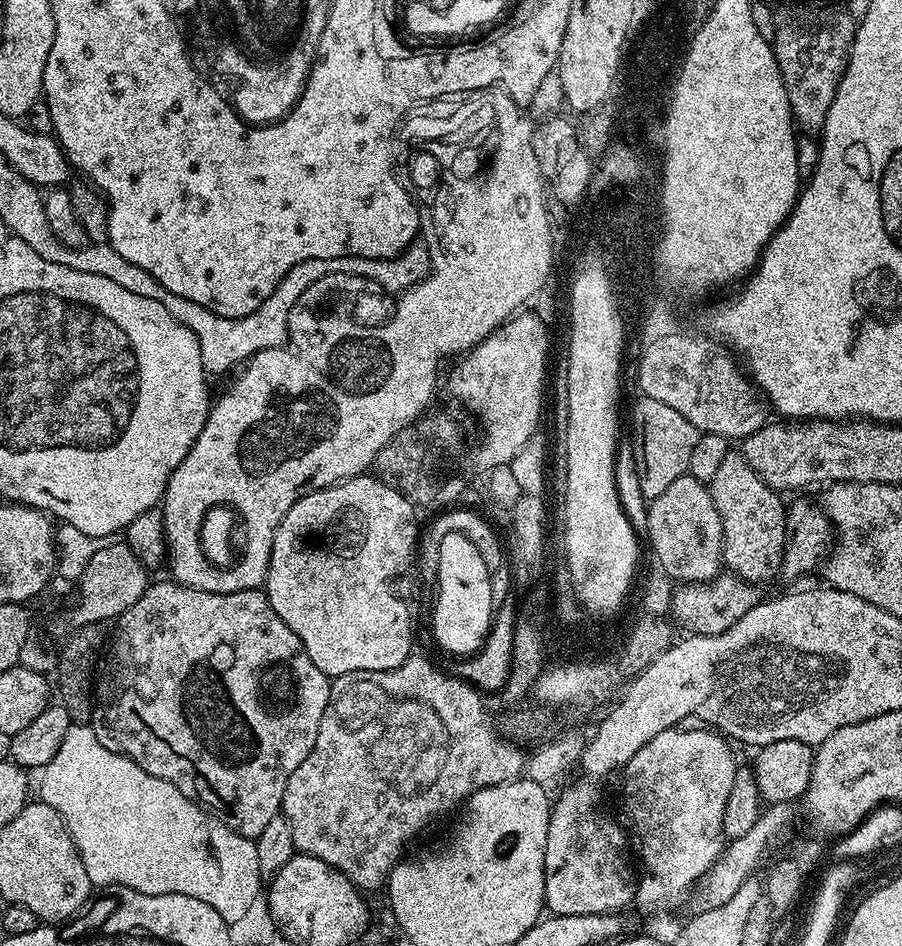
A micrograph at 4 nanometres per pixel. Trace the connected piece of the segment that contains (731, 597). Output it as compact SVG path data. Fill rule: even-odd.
M720 574L707 583L681 583L673 591L670 616L677 629L685 628L685 633L694 636L722 634L742 618L742 614L750 614L754 606L762 599L761 589L740 577L731 574Z

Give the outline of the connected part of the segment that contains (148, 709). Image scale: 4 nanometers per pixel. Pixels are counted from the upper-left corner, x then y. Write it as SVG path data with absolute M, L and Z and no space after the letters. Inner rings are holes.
M165 578L157 584L156 581L149 583L142 598L138 598L138 602L130 606L130 610L116 617L114 627L116 629L110 632L110 643L107 645L106 655L102 660L102 671L94 688L90 726L96 732L98 742L102 742L106 750L114 750L118 754L128 756L135 764L142 766L146 774L154 774L154 778L162 778L166 782L173 783L187 799L193 800L205 811L211 812L238 835L254 838L262 834L263 828L270 823L270 818L281 815L284 791L290 774L294 774L294 770L302 766L302 758L306 758L306 754L314 750L314 738L318 738L318 726L322 726L322 714L326 714L326 706L332 697L330 677L322 670L318 670L318 666L314 666L298 634L294 634L294 630L290 630L290 626L286 626L286 622L282 622L278 614L274 614L274 606L270 606L268 596L259 588L238 590L234 594L214 594L206 590L194 590L190 586L177 584ZM182 710L200 710L200 736L214 734L214 738L198 740L198 736L194 736L196 730L186 726Z

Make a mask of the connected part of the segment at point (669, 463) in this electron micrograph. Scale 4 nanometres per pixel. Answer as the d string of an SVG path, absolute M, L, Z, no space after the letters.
M646 395L639 399L632 408L632 460L636 463L636 484L644 500L649 502L680 476L688 474L694 442L698 442L702 433L673 407Z

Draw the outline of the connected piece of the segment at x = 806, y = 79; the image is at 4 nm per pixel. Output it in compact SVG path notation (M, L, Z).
M788 4L785 8L777 7L772 14L772 53L776 56L778 70L786 86L786 98L790 102L792 119L801 129L804 127L808 134L816 134L823 129L830 102L834 102L834 94L838 90L838 82L842 82L842 74L848 69L848 55L856 37L857 21L851 12L840 8L831 8L828 4Z

